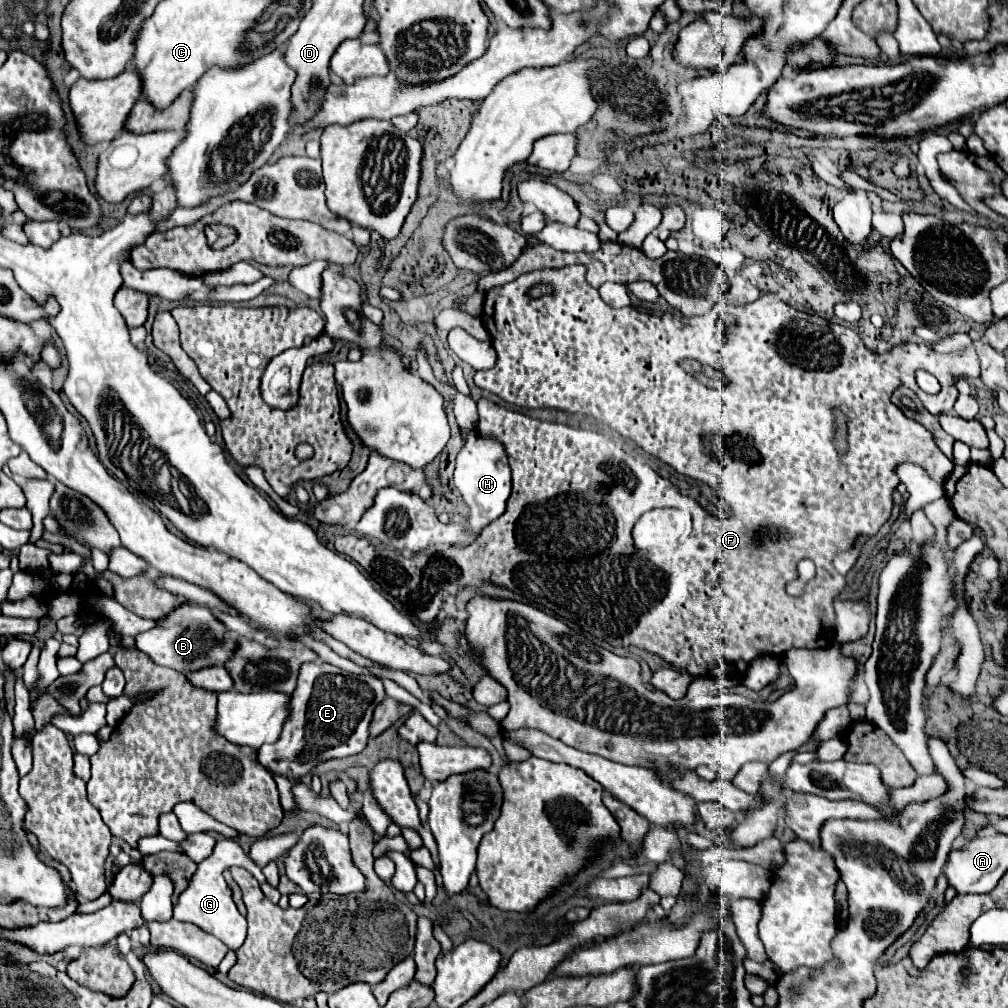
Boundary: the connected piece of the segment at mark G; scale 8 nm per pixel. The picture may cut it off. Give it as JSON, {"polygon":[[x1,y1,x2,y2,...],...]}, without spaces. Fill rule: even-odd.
{"polygon":[[222,839,222,841,216,843,214,853,210,855,210,859,198,863,198,871,194,873,188,889,178,897,178,905,174,907,174,919,198,925,206,933,212,933,214,937,224,941,232,951,236,951,246,939,246,919,240,915,238,907,234,905,232,893,230,893,230,889,224,881,224,875,222,875,232,865,240,865,240,867,248,870,260,884,267,883,262,869,256,867,246,857,246,853,242,851,242,847,238,845,236,839],[222,857,224,857,224,861,222,861]]}

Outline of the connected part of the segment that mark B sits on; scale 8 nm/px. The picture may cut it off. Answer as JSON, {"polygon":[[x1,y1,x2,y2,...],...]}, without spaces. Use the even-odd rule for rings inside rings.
{"polygon":[[186,601,180,607,172,609,166,617,156,619,154,629,138,633,136,635,136,649,146,653,156,665,164,665,164,667,170,667,170,669,180,671,180,673,194,673,194,671,200,671,200,669,206,669,212,665,224,665,236,653,238,643,234,639,224,639,224,627,208,607,200,607,198,603]]}

